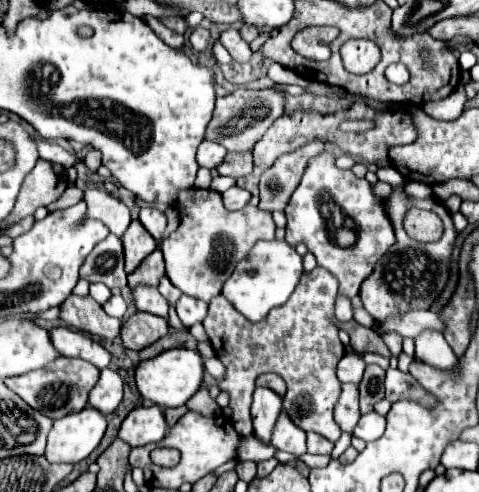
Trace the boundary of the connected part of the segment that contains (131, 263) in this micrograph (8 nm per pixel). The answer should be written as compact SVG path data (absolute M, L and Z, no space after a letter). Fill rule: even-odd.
M134 220L122 236L124 254L126 254L126 274L132 274L134 268L152 252L156 250L156 240L142 228L140 220Z

